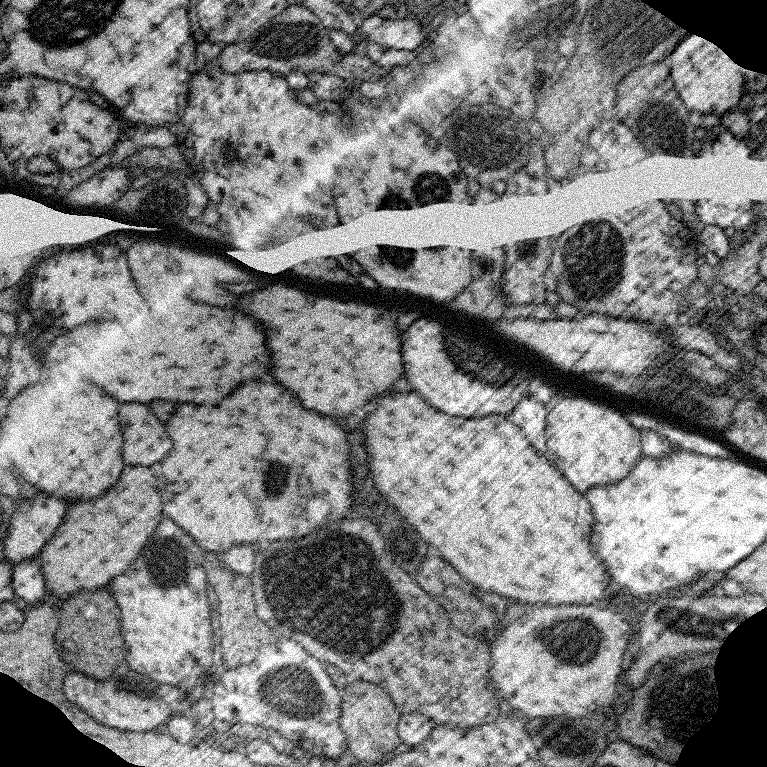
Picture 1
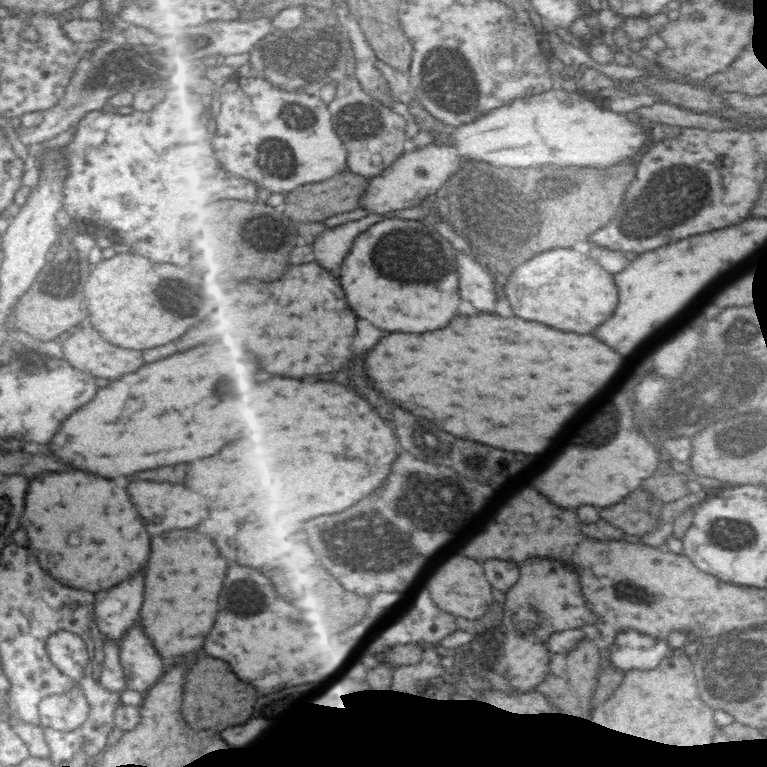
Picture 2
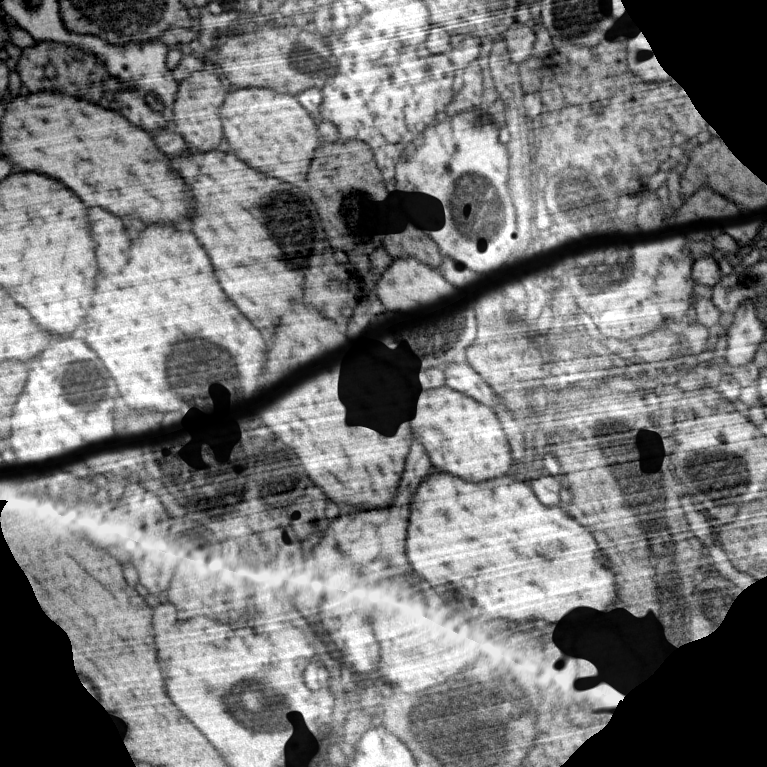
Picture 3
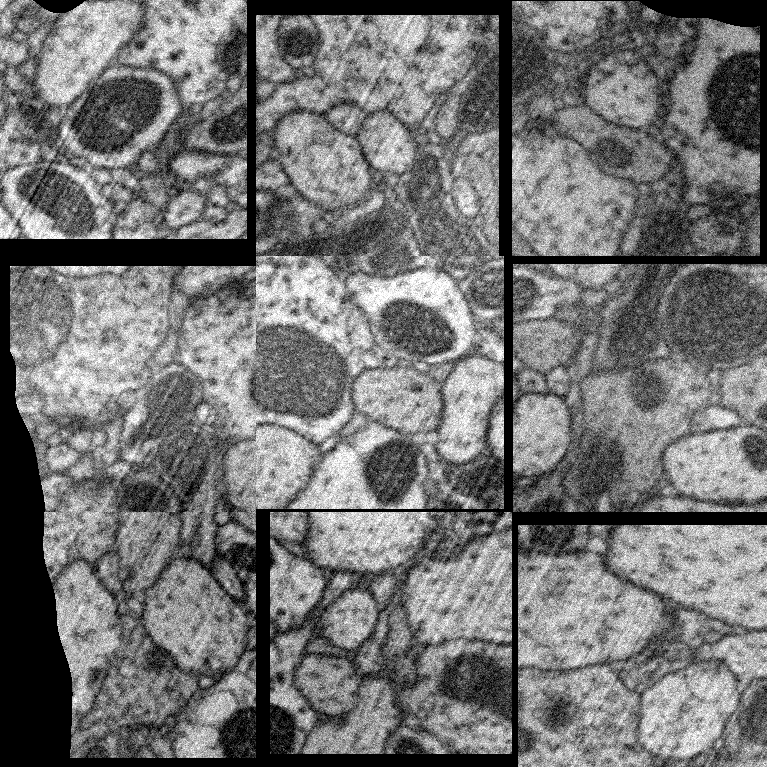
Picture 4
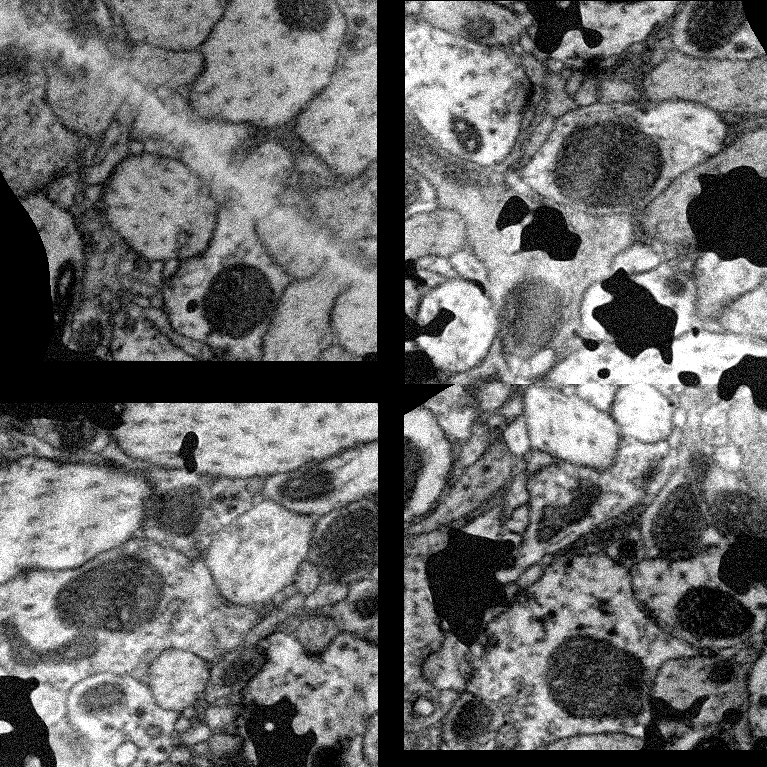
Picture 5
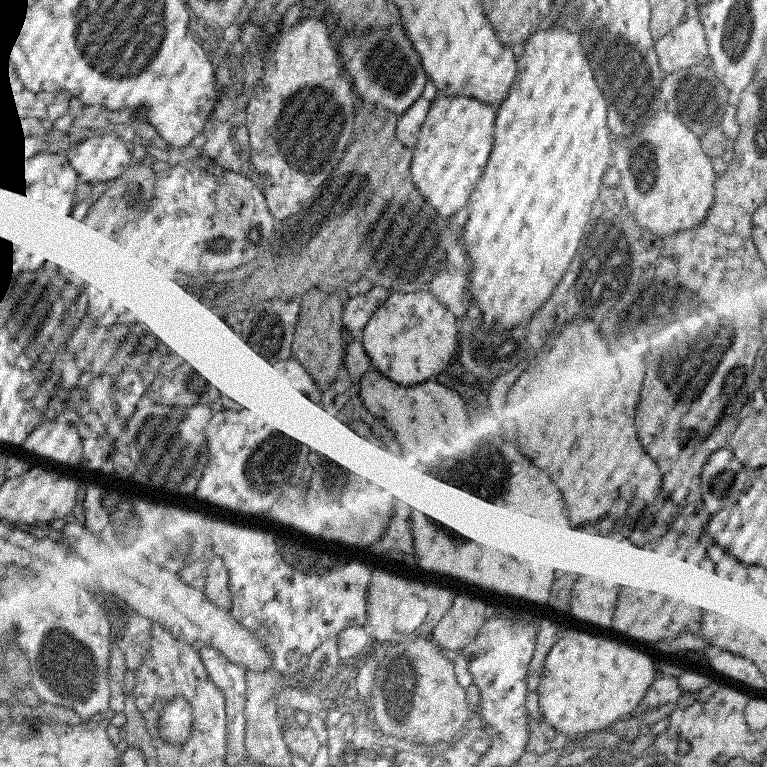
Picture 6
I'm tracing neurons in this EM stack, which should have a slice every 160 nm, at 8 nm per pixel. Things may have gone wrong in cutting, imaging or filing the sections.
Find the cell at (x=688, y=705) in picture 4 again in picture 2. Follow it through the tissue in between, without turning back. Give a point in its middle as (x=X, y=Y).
(x=589, y=452)

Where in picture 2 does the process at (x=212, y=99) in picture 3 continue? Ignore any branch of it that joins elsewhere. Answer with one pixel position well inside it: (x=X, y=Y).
(x=85, y=350)

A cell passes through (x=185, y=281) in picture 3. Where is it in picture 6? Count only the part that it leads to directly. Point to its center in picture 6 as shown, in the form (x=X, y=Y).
(x=578, y=420)

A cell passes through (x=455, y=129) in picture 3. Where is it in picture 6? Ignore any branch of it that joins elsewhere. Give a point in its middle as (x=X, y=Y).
(x=255, y=453)

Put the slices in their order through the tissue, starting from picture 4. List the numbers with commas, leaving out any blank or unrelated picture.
4, 5, 6, 2, 1, 3

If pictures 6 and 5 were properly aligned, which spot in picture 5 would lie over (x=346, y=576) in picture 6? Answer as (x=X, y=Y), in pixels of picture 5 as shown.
(x=558, y=708)

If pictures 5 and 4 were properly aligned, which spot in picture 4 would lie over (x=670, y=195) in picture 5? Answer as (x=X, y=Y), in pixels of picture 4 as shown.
(x=765, y=358)

